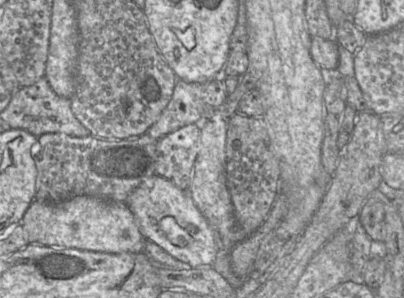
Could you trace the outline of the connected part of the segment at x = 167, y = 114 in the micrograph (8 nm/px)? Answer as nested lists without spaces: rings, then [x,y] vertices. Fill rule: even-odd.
[[[177,79],[172,97],[158,120],[147,134],[158,140],[177,129],[192,124],[201,124],[205,119],[206,84]]]

